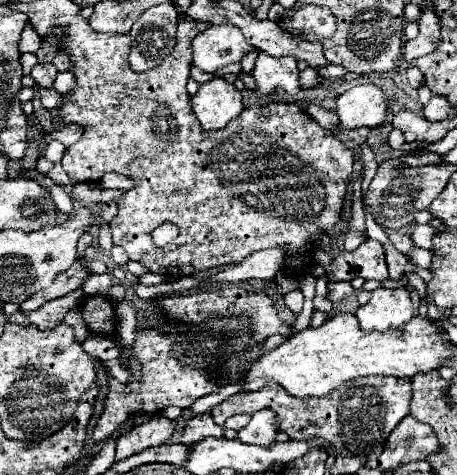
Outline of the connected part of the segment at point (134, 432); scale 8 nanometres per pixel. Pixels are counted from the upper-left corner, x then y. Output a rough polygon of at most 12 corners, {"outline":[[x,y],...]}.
{"outline":[[161,414],[117,440],[117,458],[165,444],[175,420]]}

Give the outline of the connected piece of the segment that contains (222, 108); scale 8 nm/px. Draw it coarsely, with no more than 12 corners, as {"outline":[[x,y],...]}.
{"outline":[[225,78],[191,98],[205,130],[221,130],[243,110],[243,96]]}

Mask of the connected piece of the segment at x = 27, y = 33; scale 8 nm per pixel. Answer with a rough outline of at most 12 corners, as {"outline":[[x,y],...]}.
{"outline":[[25,26],[19,40],[19,52],[37,52],[43,38]]}

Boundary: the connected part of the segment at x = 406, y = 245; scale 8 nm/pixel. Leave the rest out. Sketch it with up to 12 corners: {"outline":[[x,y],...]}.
{"outline":[[389,234],[399,252],[409,256],[413,246],[409,234]]}

